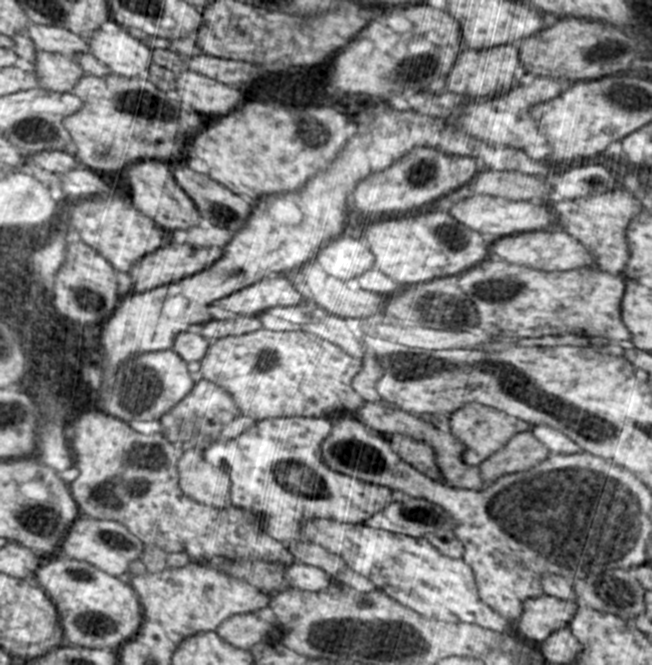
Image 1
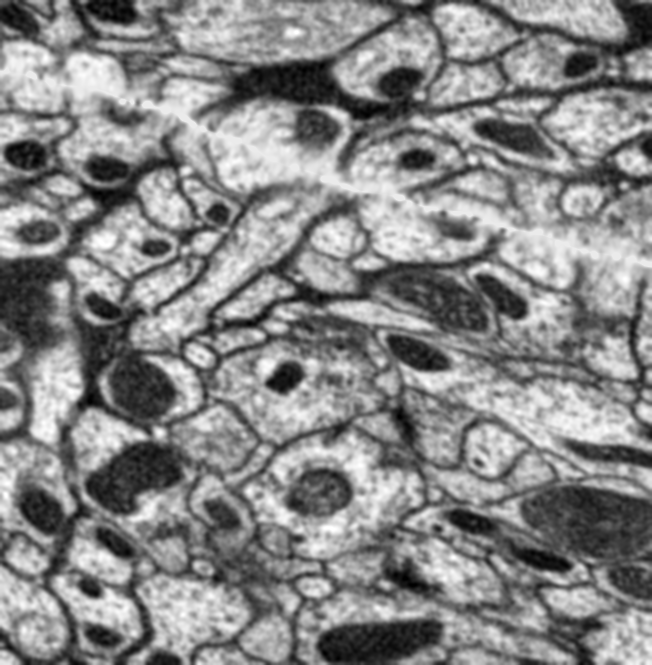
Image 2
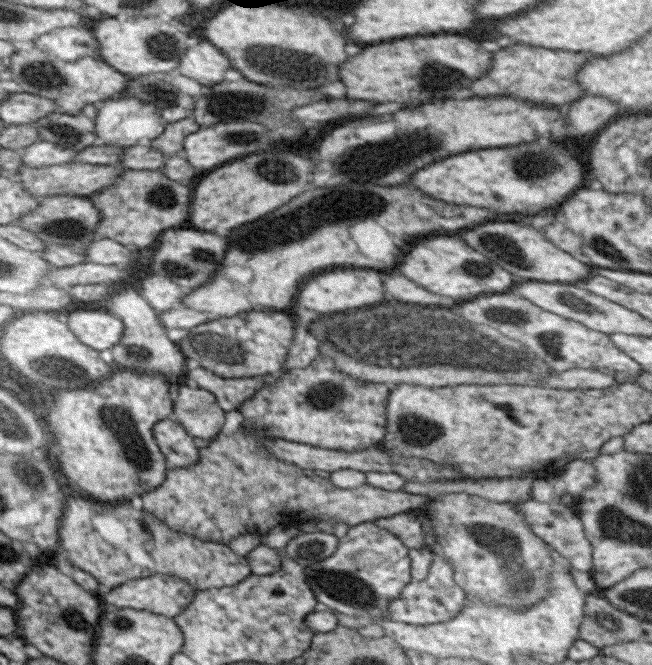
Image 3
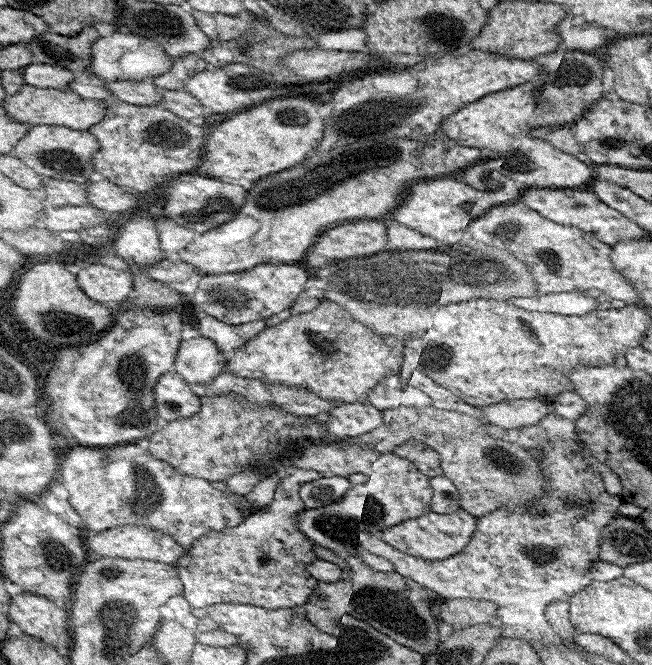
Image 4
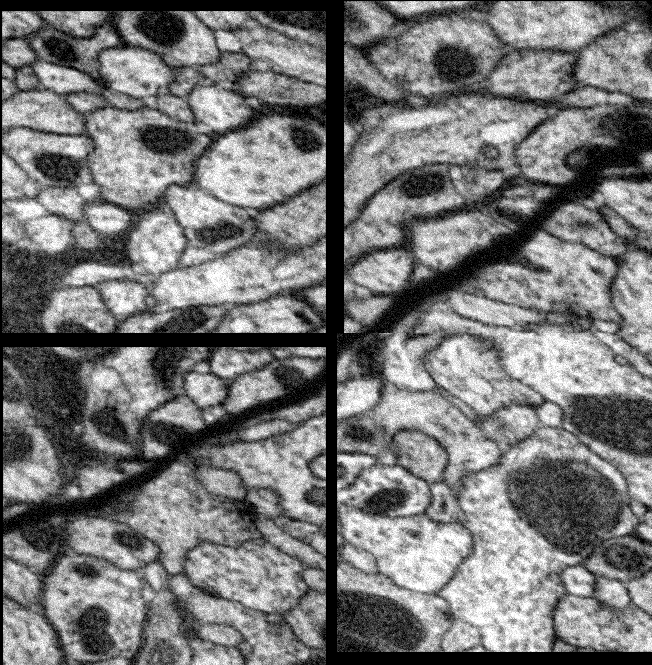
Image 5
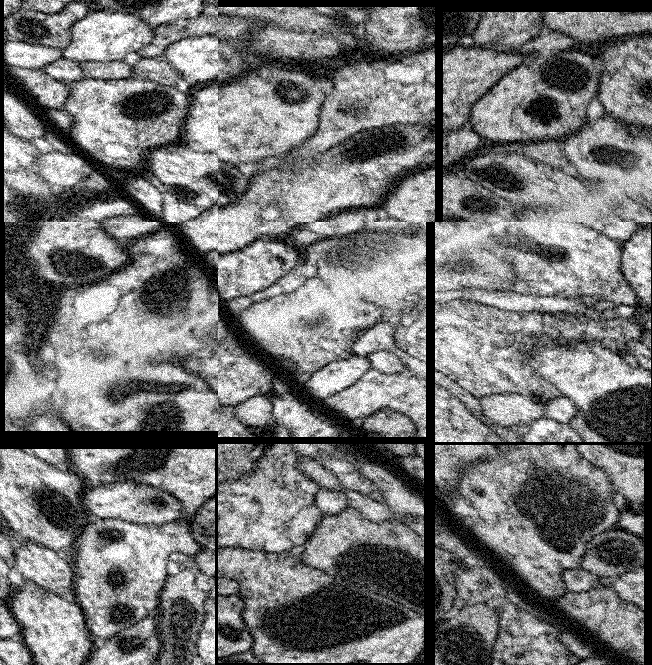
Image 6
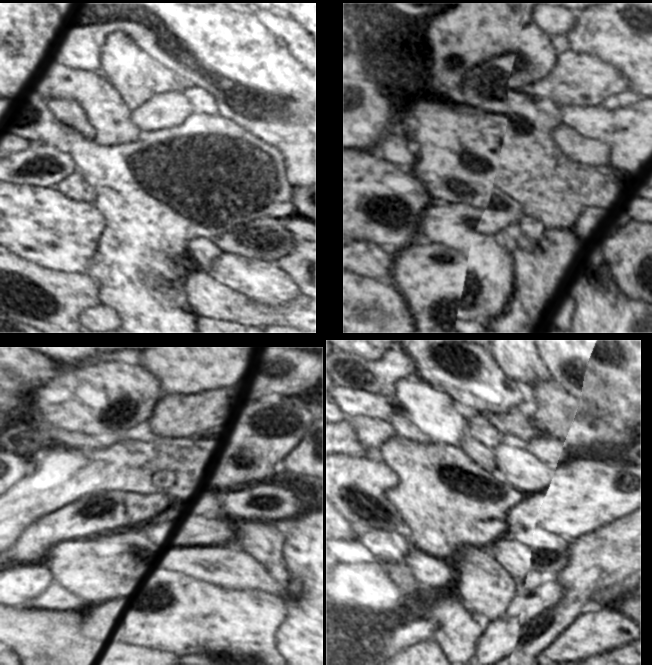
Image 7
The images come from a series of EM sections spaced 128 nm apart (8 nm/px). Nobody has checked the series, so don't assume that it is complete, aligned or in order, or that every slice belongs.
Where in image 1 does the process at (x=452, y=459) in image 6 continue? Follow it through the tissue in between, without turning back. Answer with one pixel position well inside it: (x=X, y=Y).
(x=375, y=416)

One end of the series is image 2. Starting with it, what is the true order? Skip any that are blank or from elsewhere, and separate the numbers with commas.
2, 1, 7, 5, 6, 4, 3

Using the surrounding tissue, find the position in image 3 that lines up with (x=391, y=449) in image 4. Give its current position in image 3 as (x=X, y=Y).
(x=377, y=526)

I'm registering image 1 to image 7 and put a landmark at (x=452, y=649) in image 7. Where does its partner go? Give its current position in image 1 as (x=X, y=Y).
(x=110, y=258)

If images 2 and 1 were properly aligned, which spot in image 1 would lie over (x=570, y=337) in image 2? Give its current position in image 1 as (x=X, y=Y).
(x=568, y=311)

